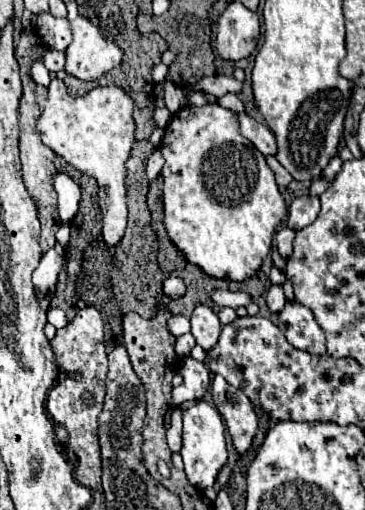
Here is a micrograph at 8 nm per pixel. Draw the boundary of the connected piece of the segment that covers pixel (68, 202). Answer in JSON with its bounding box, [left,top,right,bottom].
[55,172,81,224]

